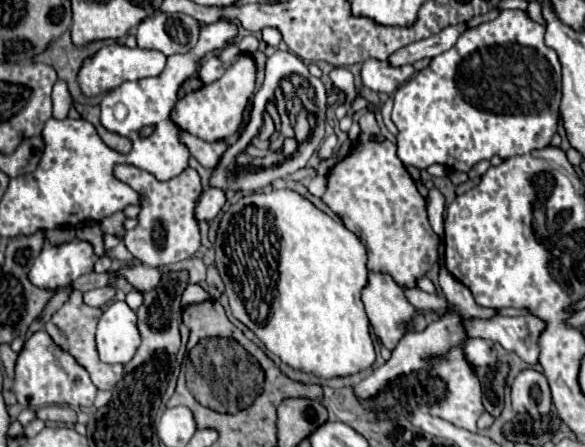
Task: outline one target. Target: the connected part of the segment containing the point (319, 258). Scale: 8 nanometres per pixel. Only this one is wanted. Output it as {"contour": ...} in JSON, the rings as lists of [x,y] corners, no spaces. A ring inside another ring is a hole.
{"contour":[[[272,190],[268,194],[252,194],[252,196],[240,198],[222,216],[214,248],[216,248],[216,268],[218,268],[218,272],[220,272],[220,276],[222,276],[224,284],[226,284],[226,296],[230,300],[232,314],[244,326],[248,326],[260,338],[260,342],[272,354],[276,354],[284,364],[288,364],[290,368],[302,370],[306,374],[314,374],[314,376],[318,376],[322,380],[346,378],[346,376],[354,376],[358,372],[364,372],[364,370],[372,368],[372,364],[376,360],[376,350],[374,350],[374,340],[370,336],[370,320],[368,320],[368,316],[364,312],[364,304],[362,304],[362,298],[360,298],[364,286],[368,284],[366,250],[364,250],[364,244],[350,230],[346,230],[346,226],[342,222],[336,222],[328,214],[320,212],[312,202],[308,202],[306,198],[302,198],[294,190]]]}

